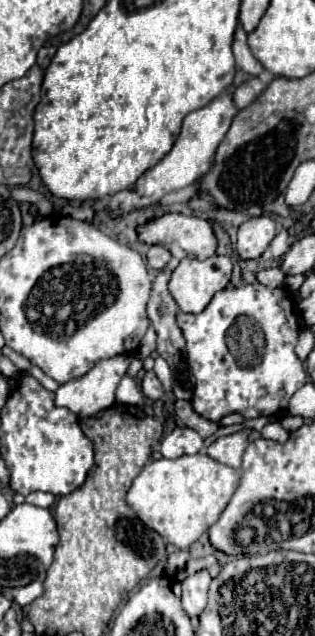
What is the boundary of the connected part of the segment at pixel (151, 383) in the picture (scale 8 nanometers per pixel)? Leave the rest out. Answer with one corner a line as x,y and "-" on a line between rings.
148,371
142,379
142,393
148,397
148,399
160,399
164,395
164,389
162,389
162,383
158,381
158,377
154,375
154,371

